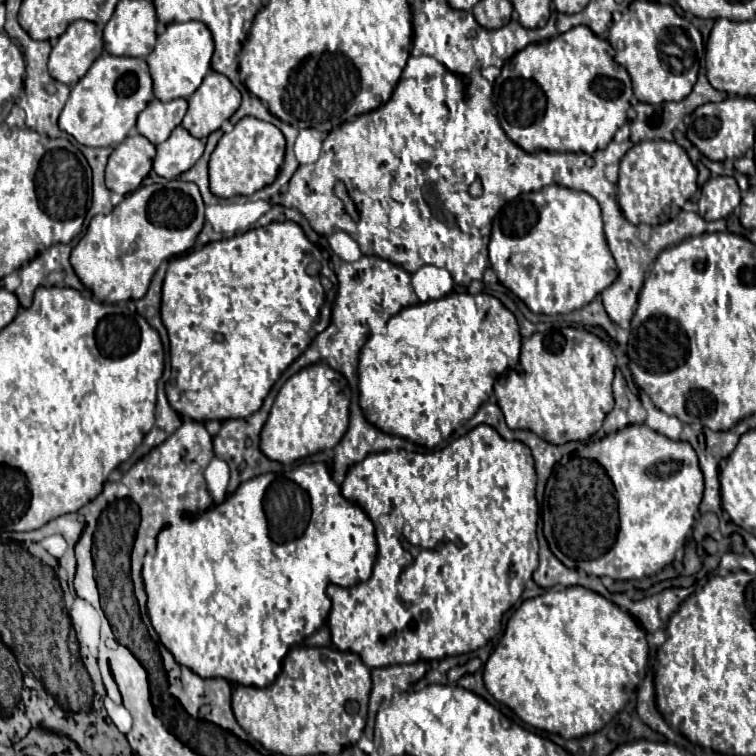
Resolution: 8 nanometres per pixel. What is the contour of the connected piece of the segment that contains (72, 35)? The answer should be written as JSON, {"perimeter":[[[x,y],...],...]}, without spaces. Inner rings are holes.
{"perimeter":[[[89,20],[73,22],[57,40],[49,56],[49,74],[67,86],[75,86],[87,68],[103,54],[103,32]]]}

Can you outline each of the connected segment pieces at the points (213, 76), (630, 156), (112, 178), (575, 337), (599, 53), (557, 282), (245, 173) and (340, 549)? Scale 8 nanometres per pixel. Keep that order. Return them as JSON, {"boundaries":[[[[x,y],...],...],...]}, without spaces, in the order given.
{"boundaries":[[[[209,72],[203,84],[189,98],[189,108],[183,118],[183,128],[199,140],[221,128],[221,122],[231,118],[241,104],[239,90],[219,72]]],[[[647,140],[635,144],[623,158],[619,168],[619,206],[631,224],[663,224],[673,220],[683,204],[697,192],[697,170],[687,152],[677,142]]],[[[141,134],[127,136],[109,156],[105,168],[105,184],[111,192],[121,196],[139,188],[143,178],[151,172],[155,146]]],[[[559,328],[549,334],[537,332],[531,338],[523,340],[519,368],[515,372],[511,370],[505,376],[501,376],[501,384],[499,380],[495,380],[495,396],[505,416],[505,422],[511,430],[531,430],[549,444],[587,440],[601,428],[607,412],[613,408],[613,372],[615,356],[611,348],[603,344],[601,338],[597,338],[595,334],[581,328]]],[[[575,26],[565,34],[559,34],[555,38],[551,38],[547,44],[529,44],[527,48],[523,48],[521,52],[517,52],[511,58],[511,64],[505,64],[499,78],[493,84],[493,98],[495,98],[495,112],[497,118],[501,122],[501,128],[505,130],[505,134],[517,144],[521,146],[525,152],[535,152],[535,150],[555,150],[555,152],[585,152],[585,154],[593,154],[595,150],[607,148],[607,144],[613,140],[613,134],[625,124],[627,120],[627,110],[629,110],[629,100],[633,96],[631,90],[631,78],[627,74],[627,70],[615,62],[615,50],[611,48],[611,44],[599,36],[595,36],[587,26]]],[[[545,186],[539,192],[521,194],[503,206],[493,220],[489,260],[499,282],[537,314],[569,314],[577,308],[583,308],[619,276],[617,264],[607,248],[597,200],[587,192],[575,192],[561,186]]],[[[241,118],[229,134],[223,134],[209,160],[209,186],[219,198],[251,196],[263,186],[271,184],[283,164],[285,138],[281,130],[257,118]]],[[[299,464],[297,468],[283,472],[283,474],[263,474],[249,482],[243,482],[223,504],[217,504],[203,512],[199,518],[181,520],[179,526],[167,526],[157,538],[157,550],[155,556],[145,562],[143,566],[143,580],[147,590],[147,610],[151,624],[155,626],[163,646],[175,656],[175,660],[181,666],[191,668],[201,678],[225,678],[229,682],[241,684],[241,686],[255,686],[265,688],[269,686],[277,674],[281,672],[281,662],[287,654],[287,650],[293,644],[299,644],[307,636],[311,636],[315,630],[319,630],[331,610],[331,598],[327,596],[327,586],[337,584],[343,588],[355,586],[371,576],[371,568],[375,564],[377,556],[377,544],[375,544],[375,528],[367,514],[341,496],[341,488],[333,482],[329,470],[325,464]]]]}

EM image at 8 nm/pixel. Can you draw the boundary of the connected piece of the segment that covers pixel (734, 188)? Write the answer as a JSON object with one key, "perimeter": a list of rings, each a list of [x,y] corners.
{"perimeter":[[[713,176],[701,188],[699,214],[705,220],[721,220],[729,216],[741,202],[739,186],[731,176]]]}

